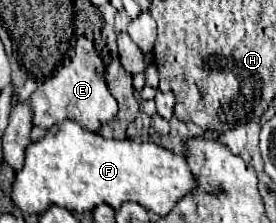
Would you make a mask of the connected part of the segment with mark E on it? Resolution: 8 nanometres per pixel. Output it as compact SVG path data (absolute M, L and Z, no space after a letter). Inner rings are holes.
M85 35L77 37L70 63L56 69L54 75L48 77L42 83L42 87L38 87L30 95L30 109L32 109L32 123L44 131L48 131L52 125L66 121L66 119L78 121L88 131L98 131L102 123L108 123L116 117L118 105L106 87L105 65L90 38ZM96 59L98 59L98 63L96 63Z

